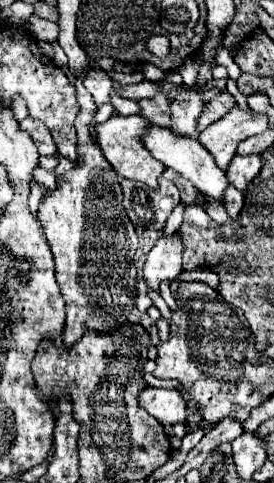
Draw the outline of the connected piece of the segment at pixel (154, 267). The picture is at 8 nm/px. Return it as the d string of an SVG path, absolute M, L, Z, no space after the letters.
M179 231L159 237L155 247L147 253L147 261L143 267L143 275L147 279L147 285L151 289L159 289L159 283L163 279L177 279L183 271L183 239L179 237Z

